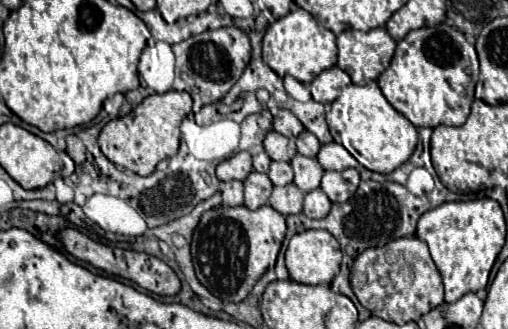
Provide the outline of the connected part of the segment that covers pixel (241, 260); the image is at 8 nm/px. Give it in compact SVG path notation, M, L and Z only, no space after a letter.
M244 205L206 211L192 237L192 261L198 281L218 299L240 303L252 291L262 273L274 267L284 235L286 219L270 205L264 205L256 211L250 211Z

